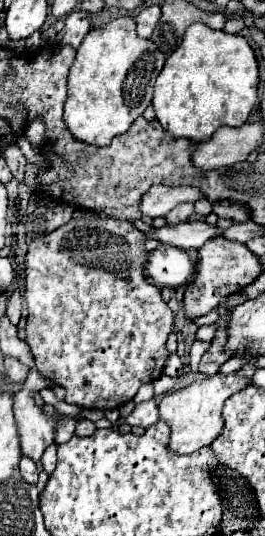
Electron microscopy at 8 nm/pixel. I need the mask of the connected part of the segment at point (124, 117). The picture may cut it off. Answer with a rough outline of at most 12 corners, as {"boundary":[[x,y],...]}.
{"boundary":[[136,20],[92,28],[64,122],[108,146],[152,102],[164,54]]}

